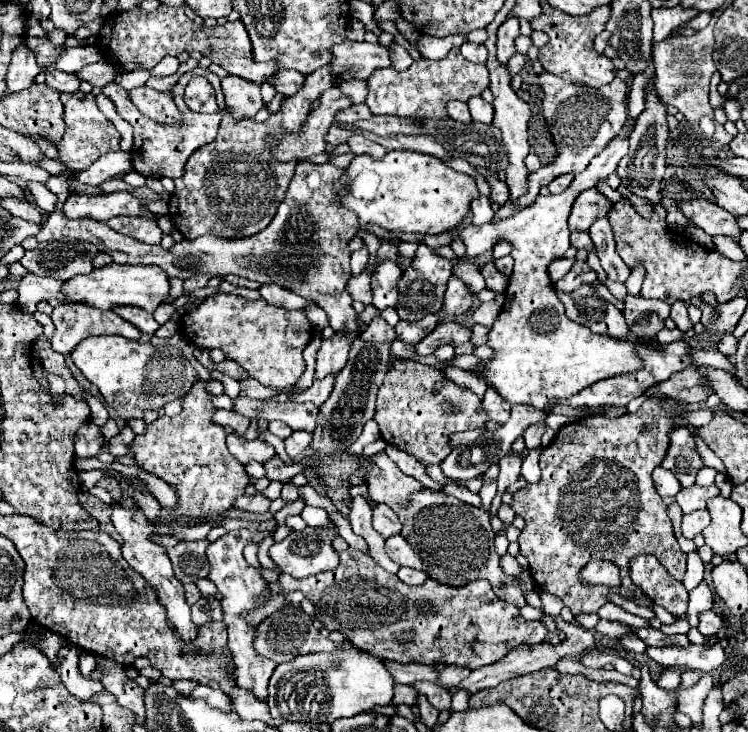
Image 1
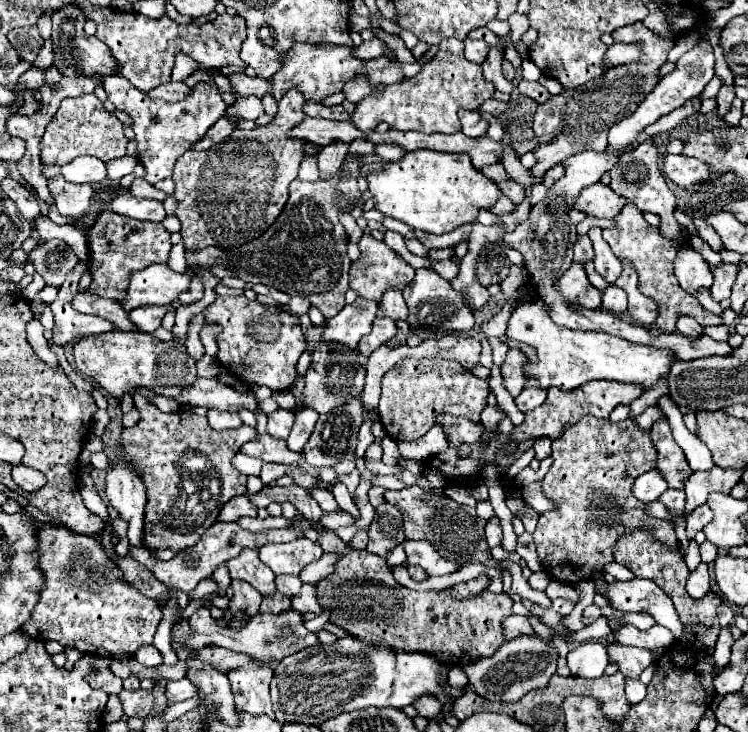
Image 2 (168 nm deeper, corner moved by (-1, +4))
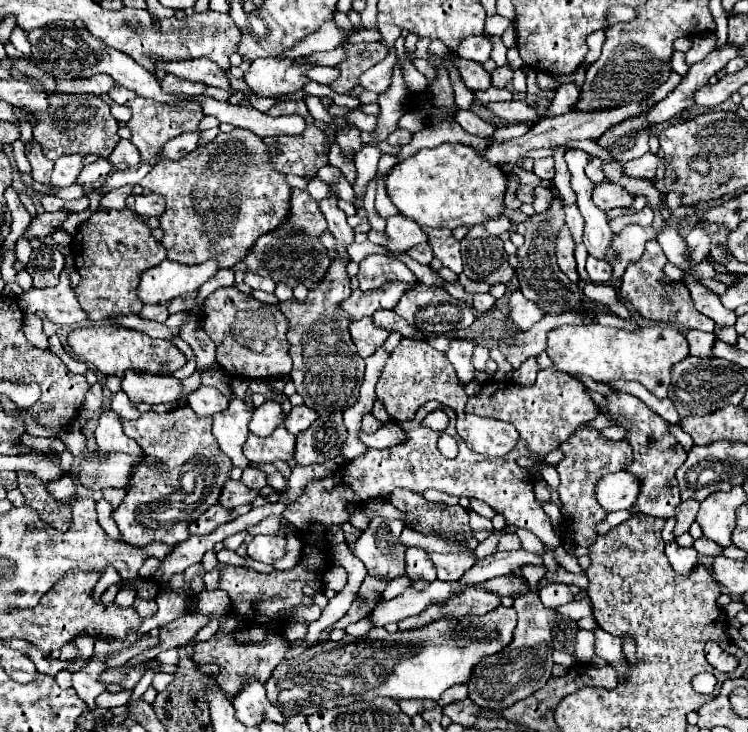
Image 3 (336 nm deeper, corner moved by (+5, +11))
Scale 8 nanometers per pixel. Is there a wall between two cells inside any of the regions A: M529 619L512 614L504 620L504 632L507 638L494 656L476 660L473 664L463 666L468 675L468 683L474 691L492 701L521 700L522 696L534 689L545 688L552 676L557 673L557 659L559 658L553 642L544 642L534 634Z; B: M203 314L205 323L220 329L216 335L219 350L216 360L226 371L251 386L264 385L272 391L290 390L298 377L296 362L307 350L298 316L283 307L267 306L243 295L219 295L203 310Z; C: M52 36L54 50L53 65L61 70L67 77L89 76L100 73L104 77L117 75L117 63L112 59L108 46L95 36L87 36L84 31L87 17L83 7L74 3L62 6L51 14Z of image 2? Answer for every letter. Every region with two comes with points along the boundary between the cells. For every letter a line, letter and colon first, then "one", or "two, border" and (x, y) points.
A: two, border (534, 635), (522, 634), (507, 641)
B: one
C: one

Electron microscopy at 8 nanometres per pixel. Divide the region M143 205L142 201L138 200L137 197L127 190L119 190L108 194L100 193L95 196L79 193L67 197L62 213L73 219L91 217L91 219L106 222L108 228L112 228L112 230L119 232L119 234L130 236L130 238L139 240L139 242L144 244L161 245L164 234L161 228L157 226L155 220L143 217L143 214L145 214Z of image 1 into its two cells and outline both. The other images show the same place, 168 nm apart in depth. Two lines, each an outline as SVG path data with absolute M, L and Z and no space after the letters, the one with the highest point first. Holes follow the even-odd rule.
M127 190L100 193L95 196L79 193L67 197L62 213L73 219L91 217L91 219L107 222L114 216L142 218L145 214L143 205L142 201Z
M114 216L107 220L107 227L144 244L161 245L163 232L155 220L147 217Z

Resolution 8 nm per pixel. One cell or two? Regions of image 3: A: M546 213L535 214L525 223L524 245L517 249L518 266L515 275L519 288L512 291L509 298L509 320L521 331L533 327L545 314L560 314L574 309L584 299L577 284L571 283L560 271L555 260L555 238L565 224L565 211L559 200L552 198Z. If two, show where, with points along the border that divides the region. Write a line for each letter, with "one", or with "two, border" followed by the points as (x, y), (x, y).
A: two, border (519, 287), (519, 290), (545, 313)

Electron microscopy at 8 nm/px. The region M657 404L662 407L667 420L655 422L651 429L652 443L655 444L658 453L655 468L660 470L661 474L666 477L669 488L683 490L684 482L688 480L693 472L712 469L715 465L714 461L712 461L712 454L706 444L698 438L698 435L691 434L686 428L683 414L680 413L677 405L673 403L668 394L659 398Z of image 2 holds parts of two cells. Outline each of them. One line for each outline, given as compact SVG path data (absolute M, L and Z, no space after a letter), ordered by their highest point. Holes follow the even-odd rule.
M664 395L659 398L657 404L662 407L662 411L666 414L667 422L670 423L670 428L674 441L678 447L686 455L686 461L690 465L693 472L703 472L711 470L715 465L712 461L712 454L709 452L706 444L698 438L698 435L691 434L684 424L683 414L680 413L678 407L673 403L669 395Z
M667 420L655 422L651 429L651 438L658 453L655 468L666 477L669 488L683 490L684 482L693 470L686 461L686 455L674 441L670 423Z

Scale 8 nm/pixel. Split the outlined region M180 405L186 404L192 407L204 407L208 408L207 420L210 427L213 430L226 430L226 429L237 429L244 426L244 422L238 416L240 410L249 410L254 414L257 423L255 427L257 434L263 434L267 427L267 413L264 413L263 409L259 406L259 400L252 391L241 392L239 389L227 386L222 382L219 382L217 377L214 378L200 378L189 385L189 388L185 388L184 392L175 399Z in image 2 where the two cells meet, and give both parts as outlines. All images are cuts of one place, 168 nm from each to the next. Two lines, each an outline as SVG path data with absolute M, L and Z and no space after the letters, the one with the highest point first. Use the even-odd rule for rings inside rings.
M217 377L214 378L200 378L189 385L189 388L185 388L184 392L175 399L180 405L186 404L192 407L204 407L208 409L216 409L220 411L225 411L231 414L238 414L242 408L244 410L249 410L254 414L257 423L255 427L257 434L263 434L267 427L267 413L264 413L263 409L259 406L259 400L254 395L252 391L241 392L239 389L234 389L234 387L227 386L222 382L219 382Z
M209 409L207 420L213 430L237 429L244 426L244 422L242 422L238 415L216 409Z

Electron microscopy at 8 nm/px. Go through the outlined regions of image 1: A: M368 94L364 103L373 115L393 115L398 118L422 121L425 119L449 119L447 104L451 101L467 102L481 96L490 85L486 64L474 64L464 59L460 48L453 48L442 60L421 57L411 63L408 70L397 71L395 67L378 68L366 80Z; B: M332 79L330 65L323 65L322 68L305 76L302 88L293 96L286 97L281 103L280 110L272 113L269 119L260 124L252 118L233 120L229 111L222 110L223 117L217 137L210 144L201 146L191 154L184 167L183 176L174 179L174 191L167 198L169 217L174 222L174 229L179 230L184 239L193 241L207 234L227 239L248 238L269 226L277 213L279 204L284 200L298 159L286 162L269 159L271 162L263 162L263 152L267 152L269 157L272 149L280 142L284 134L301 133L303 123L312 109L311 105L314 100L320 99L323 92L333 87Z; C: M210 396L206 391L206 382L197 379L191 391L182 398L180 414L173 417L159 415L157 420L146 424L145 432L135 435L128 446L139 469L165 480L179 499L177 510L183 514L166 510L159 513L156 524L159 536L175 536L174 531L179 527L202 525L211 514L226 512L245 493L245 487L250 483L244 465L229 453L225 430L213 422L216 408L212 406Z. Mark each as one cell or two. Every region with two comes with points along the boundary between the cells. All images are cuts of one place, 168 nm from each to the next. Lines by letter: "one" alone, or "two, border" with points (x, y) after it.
A: one
B: one
C: one

